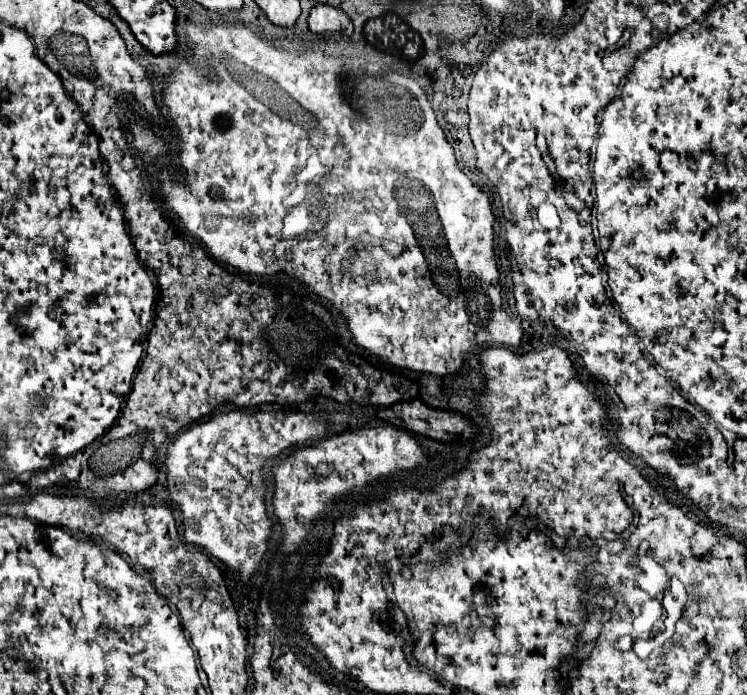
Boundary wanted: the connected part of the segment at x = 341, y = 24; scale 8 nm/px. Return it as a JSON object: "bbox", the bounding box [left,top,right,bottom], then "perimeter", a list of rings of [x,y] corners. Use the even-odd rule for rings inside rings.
{"bbox":[308,3,352,35],"perimeter":[[[316,3],[310,11],[308,25],[312,33],[324,33],[324,31],[342,31],[346,35],[352,35],[352,21],[350,17],[340,9],[326,3]]]}

